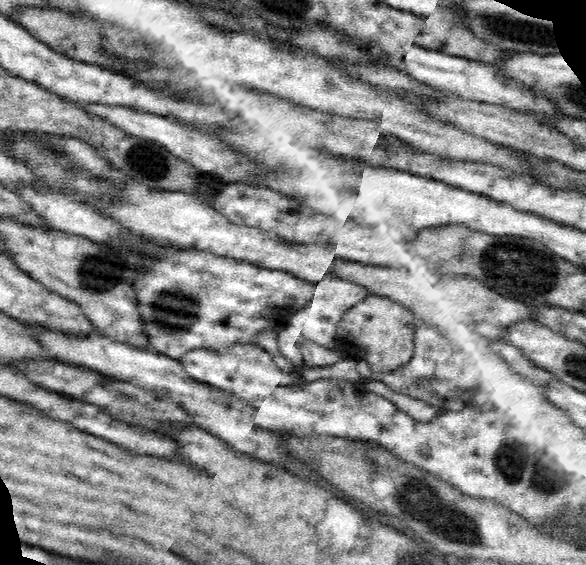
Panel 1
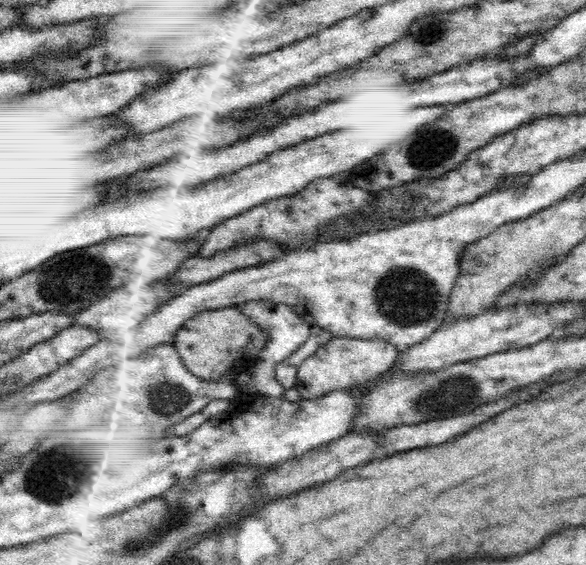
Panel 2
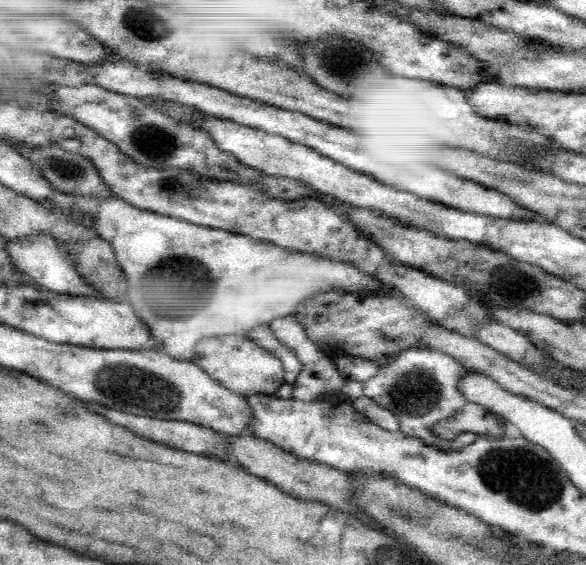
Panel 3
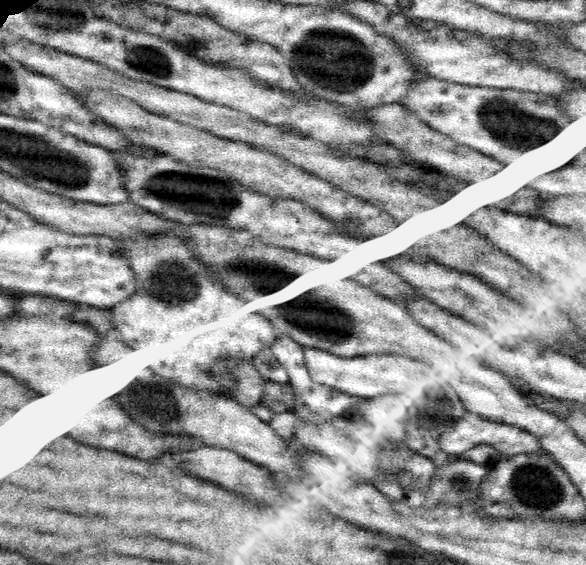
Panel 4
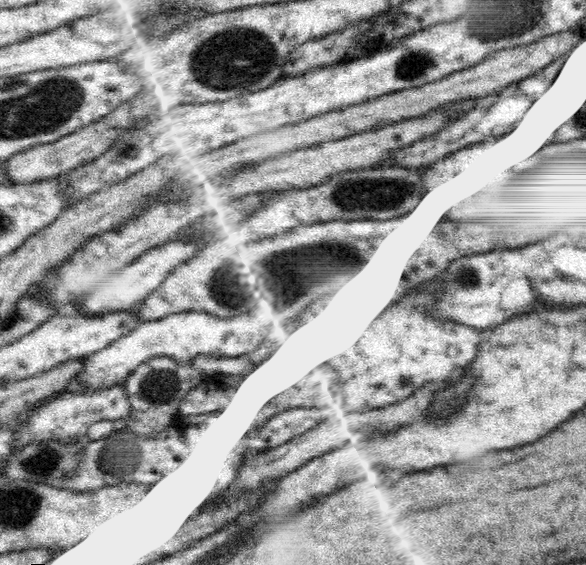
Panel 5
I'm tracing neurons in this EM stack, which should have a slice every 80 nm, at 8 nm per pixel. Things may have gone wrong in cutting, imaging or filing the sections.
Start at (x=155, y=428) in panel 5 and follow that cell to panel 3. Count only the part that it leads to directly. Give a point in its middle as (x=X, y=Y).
(x=421, y=387)

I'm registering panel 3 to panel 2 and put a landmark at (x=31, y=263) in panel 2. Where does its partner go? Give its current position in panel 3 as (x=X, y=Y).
(x=556, y=269)

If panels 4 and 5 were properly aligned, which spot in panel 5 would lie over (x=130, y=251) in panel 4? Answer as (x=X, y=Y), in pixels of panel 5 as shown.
(x=460, y=270)

